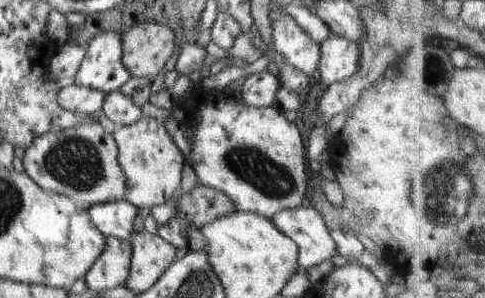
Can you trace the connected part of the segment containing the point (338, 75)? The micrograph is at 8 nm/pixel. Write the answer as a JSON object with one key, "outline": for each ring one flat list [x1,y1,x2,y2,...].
{"outline":[[331,34,320,43,321,58,315,81,328,86,355,76,359,72,359,58,361,58,359,48,359,43]]}

